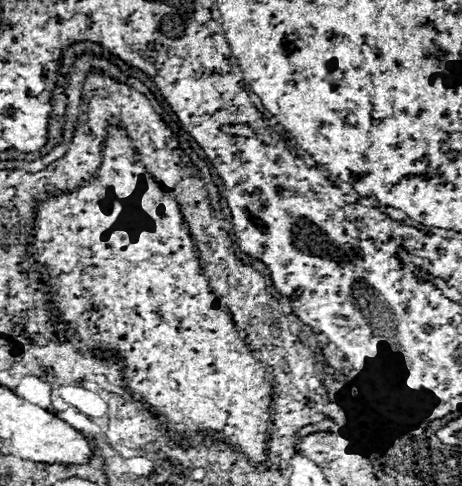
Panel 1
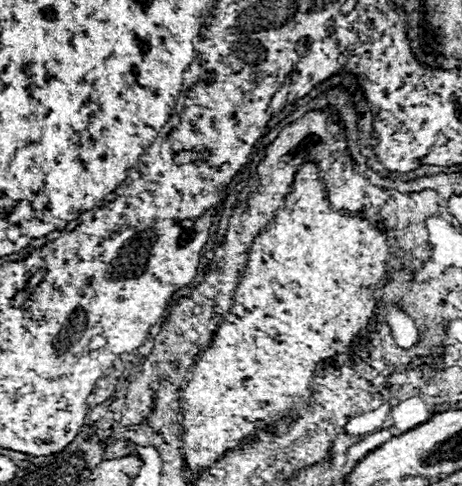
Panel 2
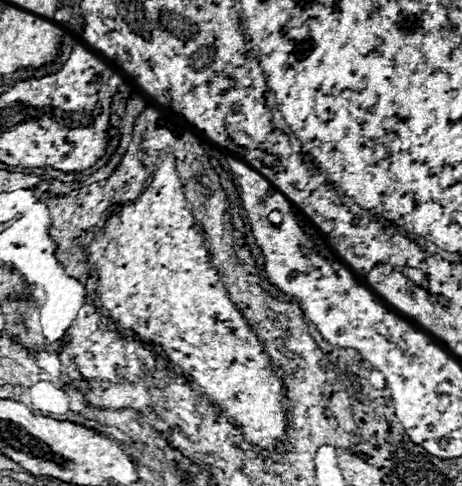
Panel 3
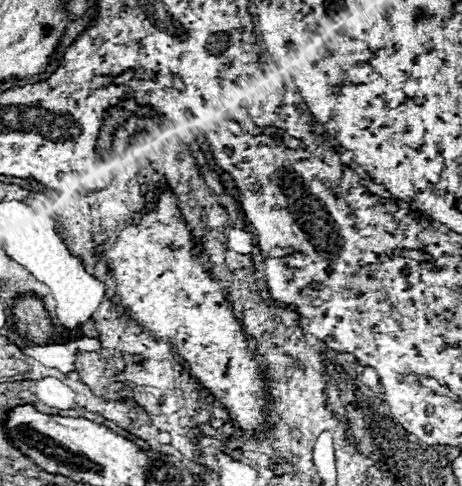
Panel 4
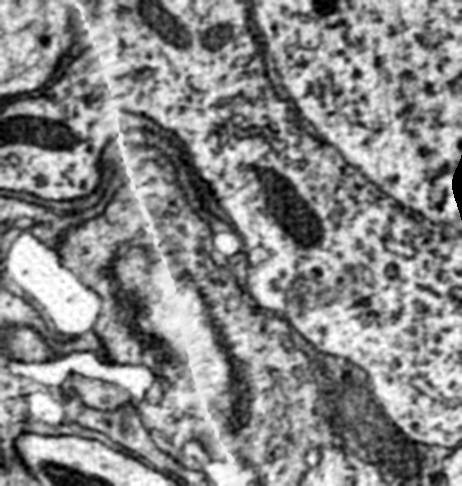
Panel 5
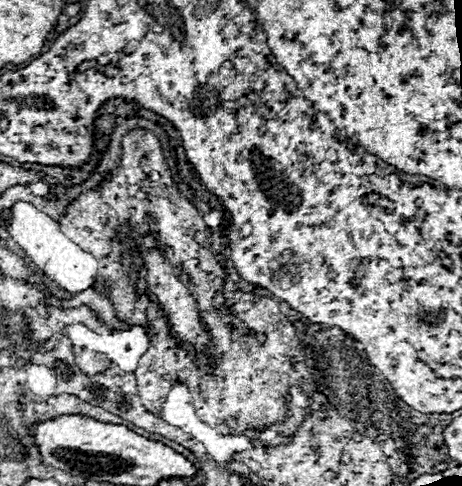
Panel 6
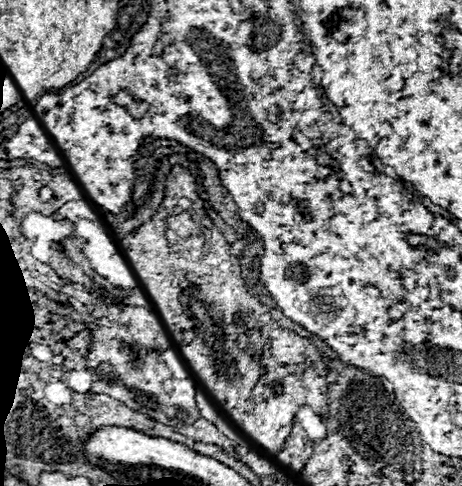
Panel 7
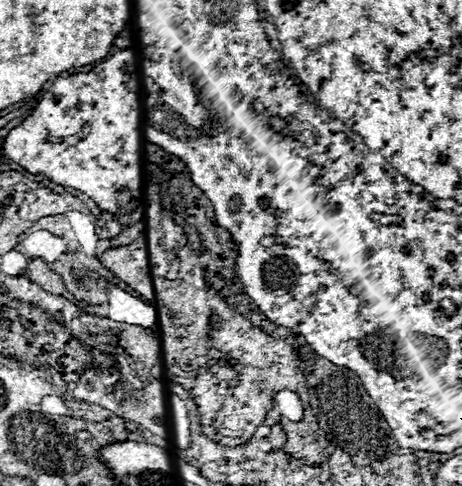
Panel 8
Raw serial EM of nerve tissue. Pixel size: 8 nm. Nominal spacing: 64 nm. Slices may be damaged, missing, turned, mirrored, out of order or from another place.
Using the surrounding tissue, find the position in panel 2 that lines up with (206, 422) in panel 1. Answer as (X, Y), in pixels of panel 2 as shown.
(244, 445)

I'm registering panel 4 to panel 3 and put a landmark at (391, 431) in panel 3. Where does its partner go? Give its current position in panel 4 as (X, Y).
(382, 423)

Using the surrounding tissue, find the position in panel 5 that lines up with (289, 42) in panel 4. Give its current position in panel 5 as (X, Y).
(280, 37)

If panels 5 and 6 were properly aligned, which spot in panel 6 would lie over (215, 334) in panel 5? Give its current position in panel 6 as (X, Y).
(204, 310)

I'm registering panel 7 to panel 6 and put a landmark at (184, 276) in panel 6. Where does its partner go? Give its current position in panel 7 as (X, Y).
(218, 302)

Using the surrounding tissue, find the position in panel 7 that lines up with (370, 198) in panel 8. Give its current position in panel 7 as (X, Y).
(401, 215)

